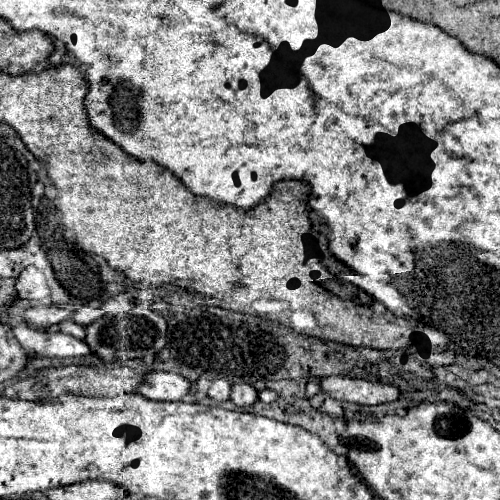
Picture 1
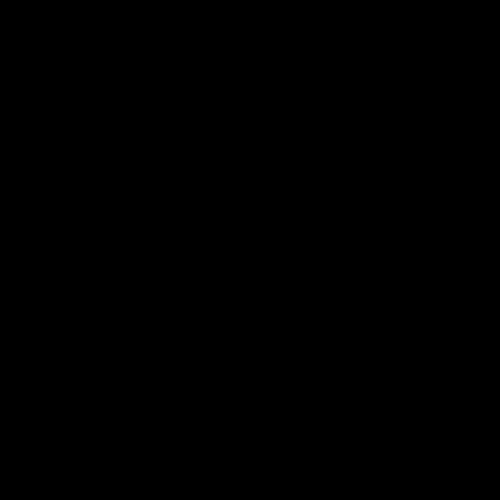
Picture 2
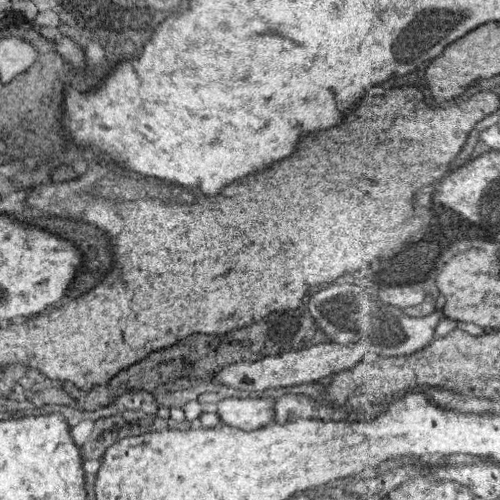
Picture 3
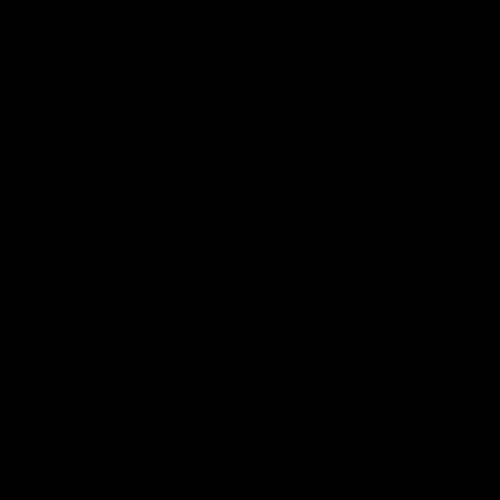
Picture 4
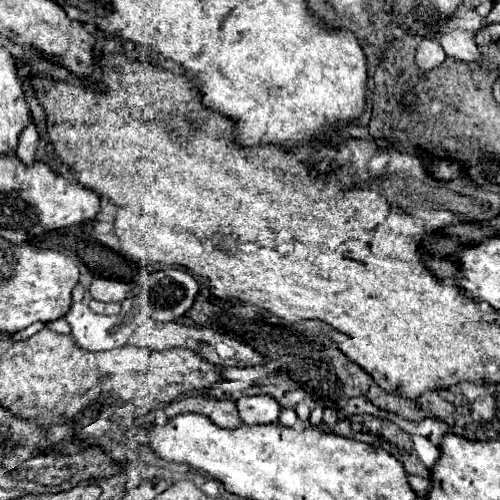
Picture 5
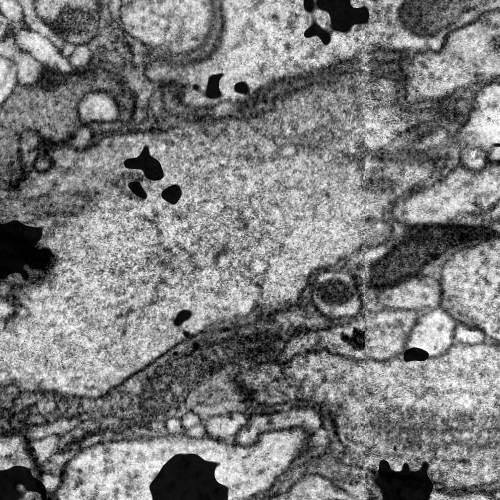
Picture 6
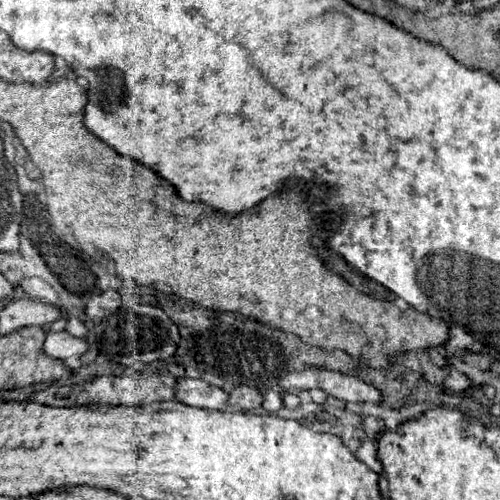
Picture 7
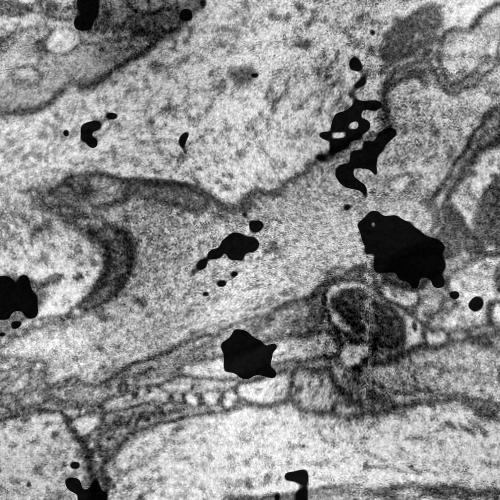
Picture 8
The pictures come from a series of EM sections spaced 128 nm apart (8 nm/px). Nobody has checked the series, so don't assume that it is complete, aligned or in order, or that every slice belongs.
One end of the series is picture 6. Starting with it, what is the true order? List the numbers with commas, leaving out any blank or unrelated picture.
6, 5, 3, 8, 7, 1

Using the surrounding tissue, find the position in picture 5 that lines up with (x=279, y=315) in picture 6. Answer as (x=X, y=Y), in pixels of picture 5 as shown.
(x=229, y=303)

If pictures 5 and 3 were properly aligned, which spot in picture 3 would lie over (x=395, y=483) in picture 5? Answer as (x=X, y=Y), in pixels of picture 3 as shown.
(x=100, y=475)

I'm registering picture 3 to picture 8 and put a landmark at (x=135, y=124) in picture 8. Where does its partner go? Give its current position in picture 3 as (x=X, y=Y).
(x=131, y=122)

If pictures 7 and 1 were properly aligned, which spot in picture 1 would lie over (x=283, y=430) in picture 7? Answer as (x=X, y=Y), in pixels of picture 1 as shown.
(x=272, y=428)

